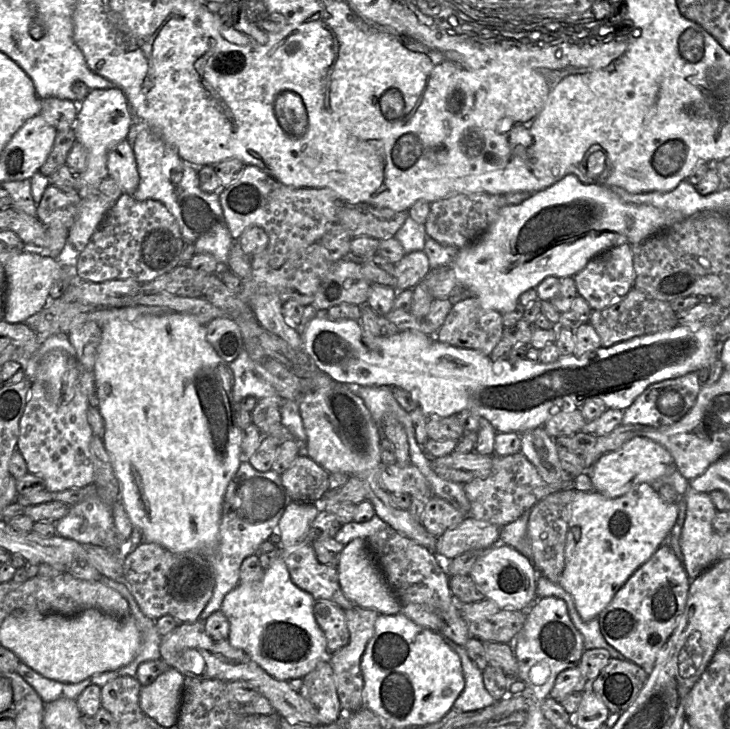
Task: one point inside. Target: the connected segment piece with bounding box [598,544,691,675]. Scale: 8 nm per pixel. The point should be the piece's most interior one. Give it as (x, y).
(642, 615)

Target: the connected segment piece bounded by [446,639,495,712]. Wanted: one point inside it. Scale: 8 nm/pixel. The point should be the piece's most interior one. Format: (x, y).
(474, 696)

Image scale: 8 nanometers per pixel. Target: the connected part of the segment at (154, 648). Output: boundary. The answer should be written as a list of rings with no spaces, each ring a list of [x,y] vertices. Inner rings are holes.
[[[101,575],[99,580],[103,585],[118,592],[128,603],[129,613],[134,620],[140,636],[141,647],[137,656],[127,665],[108,672],[92,676],[93,685],[104,686],[107,682],[122,676],[135,677],[138,667],[145,662],[160,659],[160,642],[161,637],[158,634],[155,621],[146,617],[140,610],[138,604],[129,592],[125,584],[116,582],[107,576]]]

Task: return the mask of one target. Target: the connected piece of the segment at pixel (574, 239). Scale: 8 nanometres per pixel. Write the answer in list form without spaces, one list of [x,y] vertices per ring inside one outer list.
[[[568,174],[550,187],[536,193],[532,193],[524,202],[518,205],[504,206],[500,210],[497,219],[480,238],[457,250],[454,259],[451,261],[449,266],[453,270],[456,278],[467,288],[469,296],[475,297],[483,308],[495,310],[501,314],[504,314],[514,310],[518,304],[519,297],[524,292],[530,289],[535,289],[545,278],[549,276],[554,276],[559,279],[574,277],[587,265],[591,259],[600,253],[619,245],[628,244],[632,246],[640,243],[641,241],[683,221],[685,218],[686,217],[678,211],[661,209],[650,204],[631,204],[624,202],[608,187],[594,184],[583,184],[576,176]]]

